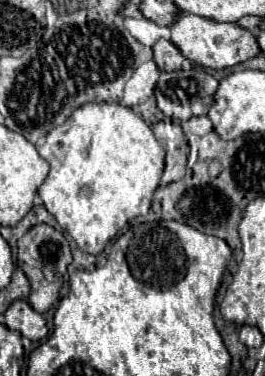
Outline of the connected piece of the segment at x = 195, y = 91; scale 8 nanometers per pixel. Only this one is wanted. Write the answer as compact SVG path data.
M191 67L191 69L179 69L179 71L163 71L161 73L161 79L157 83L157 89L155 89L155 97L157 97L157 107L171 119L179 119L179 121L187 121L191 119L193 115L199 117L199 115L207 115L211 105L213 105L213 97L215 97L215 91L219 89L219 81L207 73L205 69L201 67Z

